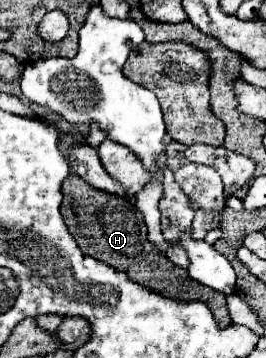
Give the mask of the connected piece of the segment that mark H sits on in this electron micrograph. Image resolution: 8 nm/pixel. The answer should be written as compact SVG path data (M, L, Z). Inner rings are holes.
M69 174L63 180L61 190L63 190L63 202L61 202L63 220L69 228L69 232L75 236L75 242L79 244L79 248L85 254L89 254L101 262L107 262L109 266L115 266L117 270L125 270L133 282L143 284L151 290L157 290L165 296L169 294L171 298L203 300L213 310L221 328L231 324L225 294L189 278L187 270L175 266L169 258L165 258L159 252L159 248L155 244L149 242L147 226L145 226L143 214L133 204L135 200L119 198L117 194L107 194L103 190L99 192L91 184L83 182L83 178L79 178L77 174Z

